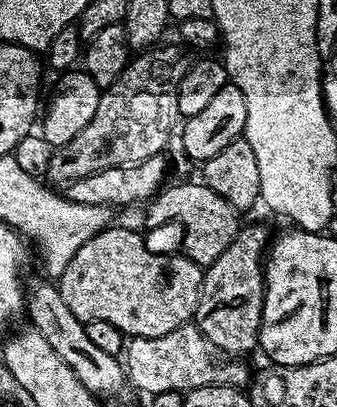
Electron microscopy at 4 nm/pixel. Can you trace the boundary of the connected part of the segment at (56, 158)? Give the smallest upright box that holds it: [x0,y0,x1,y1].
[47,44,190,186]

